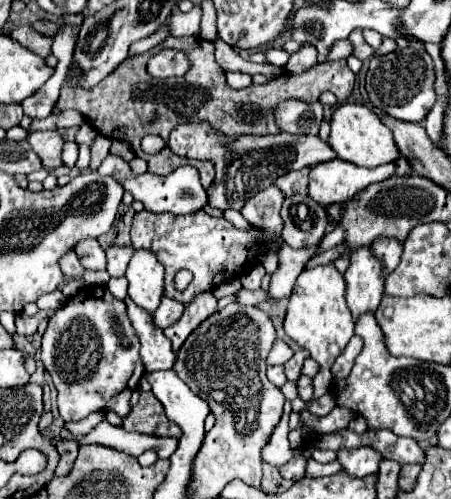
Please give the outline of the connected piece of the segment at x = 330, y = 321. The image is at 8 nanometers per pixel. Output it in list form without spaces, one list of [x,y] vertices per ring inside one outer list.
[[[318,265],[300,273],[294,291],[290,295],[288,313],[284,319],[284,331],[302,349],[306,349],[316,363],[320,363],[320,373],[313,378],[314,393],[306,403],[312,403],[325,395],[332,383],[331,367],[336,357],[344,351],[346,343],[354,335],[354,319],[346,305],[344,275],[336,271],[334,265]]]

